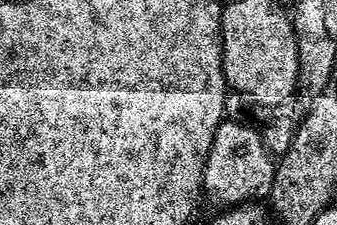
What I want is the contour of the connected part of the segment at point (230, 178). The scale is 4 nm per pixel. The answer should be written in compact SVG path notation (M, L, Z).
M224 119L217 126L217 134L213 134L213 146L209 146L209 158L203 171L203 192L223 204L219 206L262 201L270 197L276 163L258 127L250 128L239 120Z

